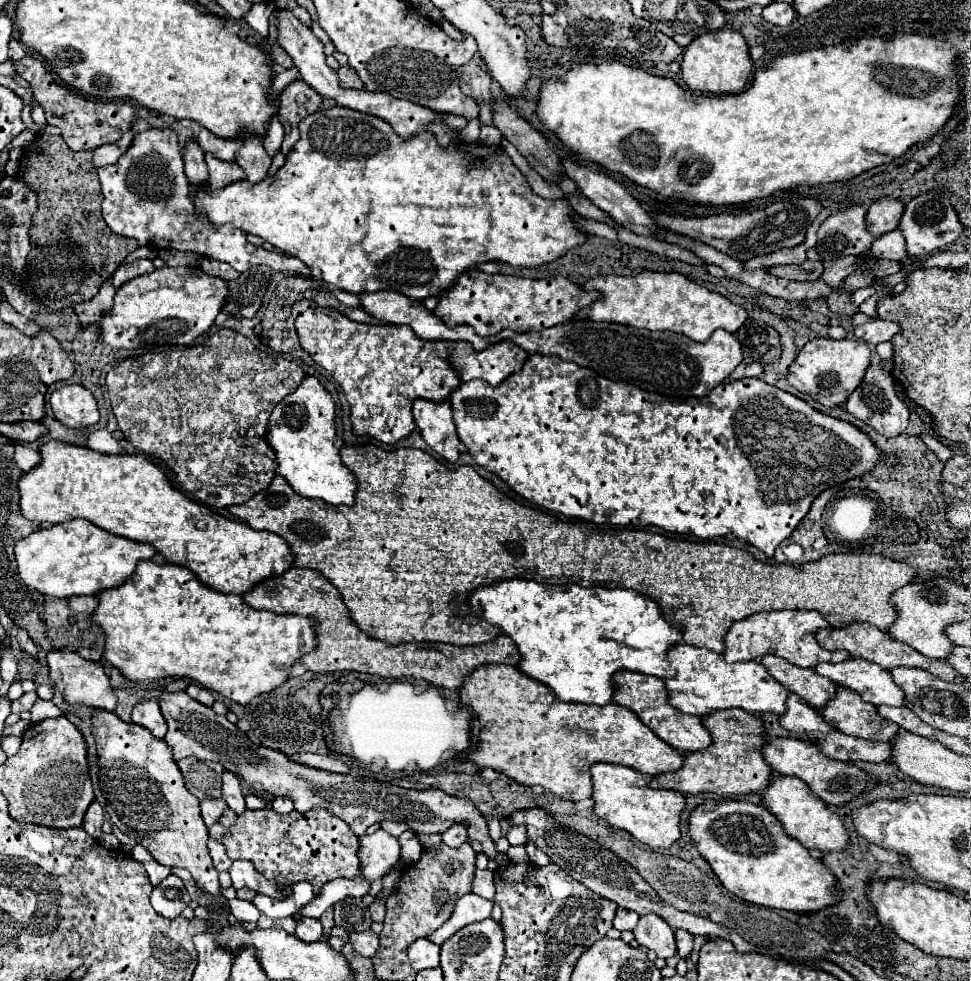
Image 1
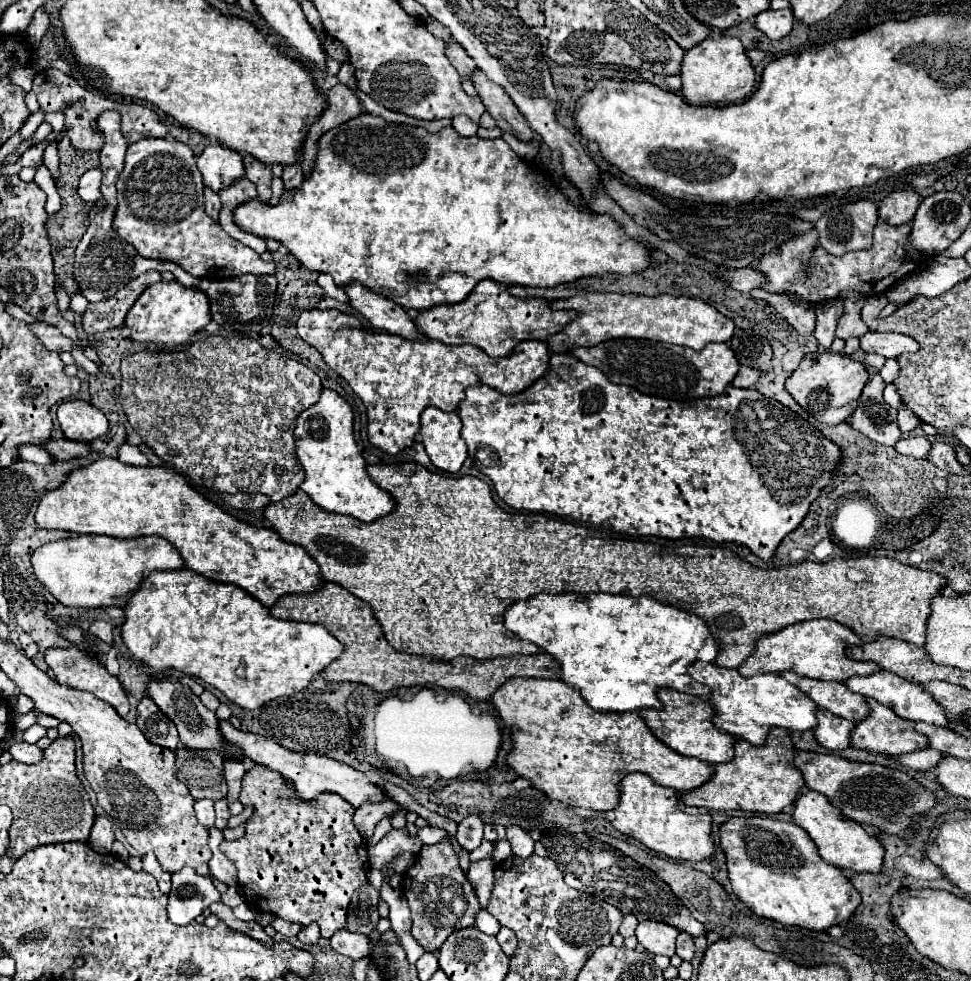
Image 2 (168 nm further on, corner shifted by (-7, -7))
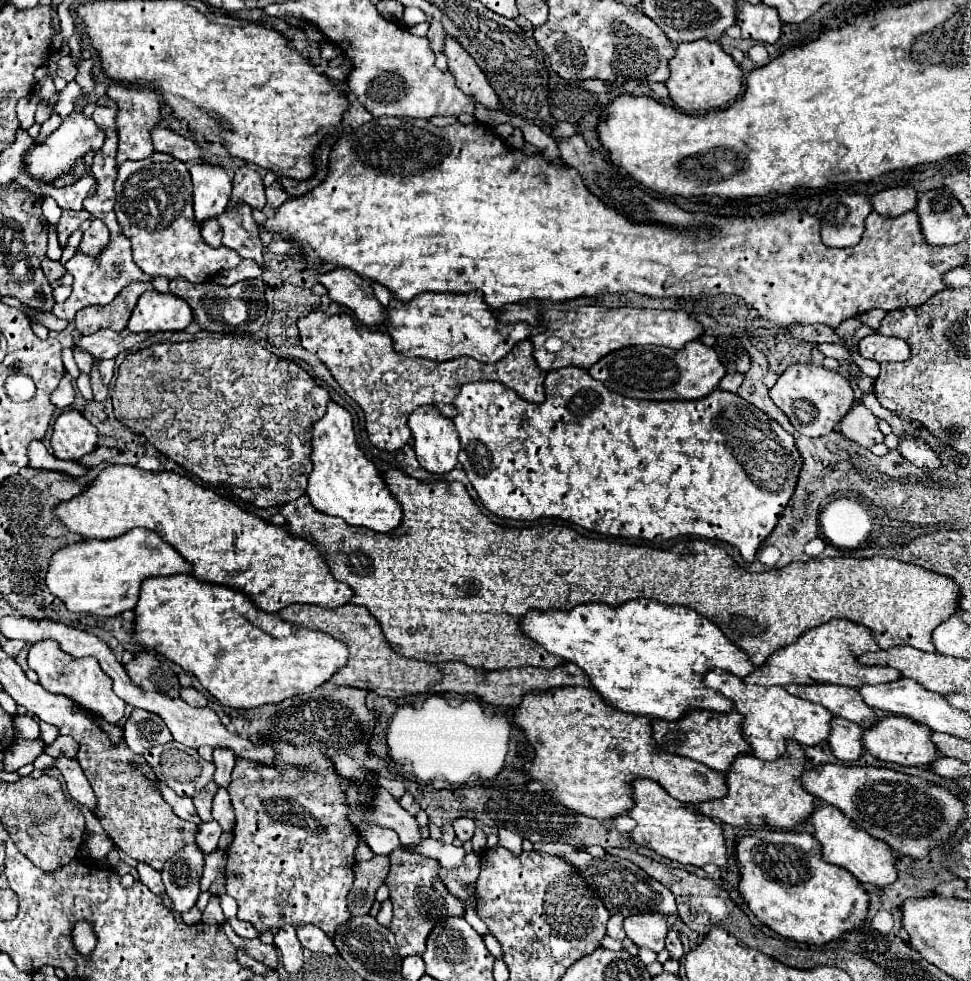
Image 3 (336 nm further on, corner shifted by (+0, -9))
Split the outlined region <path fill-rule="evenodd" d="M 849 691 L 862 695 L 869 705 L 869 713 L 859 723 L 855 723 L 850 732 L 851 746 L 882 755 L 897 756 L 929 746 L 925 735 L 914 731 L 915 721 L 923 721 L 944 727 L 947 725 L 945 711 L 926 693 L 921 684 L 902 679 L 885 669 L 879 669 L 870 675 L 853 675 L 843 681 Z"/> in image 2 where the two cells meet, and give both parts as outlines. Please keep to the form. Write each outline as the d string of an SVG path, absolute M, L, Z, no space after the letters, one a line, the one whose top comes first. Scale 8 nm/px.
M879 669L870 675L853 675L843 681L846 688L849 691L862 695L865 699L875 699L878 703L883 703L886 707L889 707L894 711L895 715L899 715L902 719L906 719L912 722L923 721L924 723L930 723L944 727L947 725L945 717L945 711L942 707L938 706L938 703L934 701L932 695L926 693L921 684L912 683L902 679L899 675L895 675L885 669Z
M875 699L866 700L866 703L869 705L868 715L859 723L855 723L850 732L852 747L886 756L897 756L929 746L927 737L914 731L914 722L895 715L894 711L883 703L878 703Z

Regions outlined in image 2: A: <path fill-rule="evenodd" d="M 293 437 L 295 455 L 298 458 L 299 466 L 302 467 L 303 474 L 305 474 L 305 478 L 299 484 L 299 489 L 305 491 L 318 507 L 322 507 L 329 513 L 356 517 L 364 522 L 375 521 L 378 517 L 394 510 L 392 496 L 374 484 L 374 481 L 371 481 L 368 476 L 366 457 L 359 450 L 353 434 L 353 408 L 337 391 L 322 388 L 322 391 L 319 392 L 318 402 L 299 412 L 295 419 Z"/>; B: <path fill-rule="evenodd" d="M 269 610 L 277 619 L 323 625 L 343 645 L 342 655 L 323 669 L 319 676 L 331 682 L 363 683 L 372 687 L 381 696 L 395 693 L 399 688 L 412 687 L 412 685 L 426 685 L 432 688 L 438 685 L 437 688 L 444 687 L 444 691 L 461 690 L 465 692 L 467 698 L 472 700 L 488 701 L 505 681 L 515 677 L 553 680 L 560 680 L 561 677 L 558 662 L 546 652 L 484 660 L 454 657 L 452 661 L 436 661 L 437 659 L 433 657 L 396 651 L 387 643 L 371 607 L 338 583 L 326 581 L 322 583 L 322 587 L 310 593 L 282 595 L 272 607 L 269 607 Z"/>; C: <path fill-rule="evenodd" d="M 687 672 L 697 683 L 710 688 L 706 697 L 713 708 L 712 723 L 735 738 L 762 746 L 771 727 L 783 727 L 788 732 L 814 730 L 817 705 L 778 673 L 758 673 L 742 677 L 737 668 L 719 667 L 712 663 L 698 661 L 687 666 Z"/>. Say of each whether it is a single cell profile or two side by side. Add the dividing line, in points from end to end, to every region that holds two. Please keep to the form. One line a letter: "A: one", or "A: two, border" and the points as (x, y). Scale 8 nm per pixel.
A: one
B: one
C: one

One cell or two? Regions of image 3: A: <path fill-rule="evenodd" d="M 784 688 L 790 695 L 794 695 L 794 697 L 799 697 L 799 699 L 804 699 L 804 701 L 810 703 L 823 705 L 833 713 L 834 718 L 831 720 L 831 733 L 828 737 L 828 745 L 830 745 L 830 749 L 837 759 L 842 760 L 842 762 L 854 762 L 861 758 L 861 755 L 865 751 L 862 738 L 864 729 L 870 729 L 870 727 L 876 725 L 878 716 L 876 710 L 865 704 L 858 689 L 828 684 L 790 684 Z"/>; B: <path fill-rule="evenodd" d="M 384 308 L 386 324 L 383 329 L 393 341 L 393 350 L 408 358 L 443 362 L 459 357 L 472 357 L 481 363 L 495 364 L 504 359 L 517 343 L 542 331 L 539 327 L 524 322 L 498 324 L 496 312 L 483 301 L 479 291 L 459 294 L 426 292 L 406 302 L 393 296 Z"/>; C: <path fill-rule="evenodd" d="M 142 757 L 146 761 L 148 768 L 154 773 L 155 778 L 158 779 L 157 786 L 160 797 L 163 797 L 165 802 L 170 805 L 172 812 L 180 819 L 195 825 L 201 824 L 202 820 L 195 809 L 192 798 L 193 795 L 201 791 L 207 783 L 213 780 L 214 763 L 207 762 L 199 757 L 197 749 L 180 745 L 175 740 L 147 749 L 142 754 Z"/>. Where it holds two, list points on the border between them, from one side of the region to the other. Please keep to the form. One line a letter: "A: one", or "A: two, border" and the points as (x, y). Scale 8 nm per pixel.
A: two, border (834, 717), (839, 716), (851, 720), (863, 730)
B: one
C: two, border (158, 781), (161, 780), (180, 795), (192, 797)

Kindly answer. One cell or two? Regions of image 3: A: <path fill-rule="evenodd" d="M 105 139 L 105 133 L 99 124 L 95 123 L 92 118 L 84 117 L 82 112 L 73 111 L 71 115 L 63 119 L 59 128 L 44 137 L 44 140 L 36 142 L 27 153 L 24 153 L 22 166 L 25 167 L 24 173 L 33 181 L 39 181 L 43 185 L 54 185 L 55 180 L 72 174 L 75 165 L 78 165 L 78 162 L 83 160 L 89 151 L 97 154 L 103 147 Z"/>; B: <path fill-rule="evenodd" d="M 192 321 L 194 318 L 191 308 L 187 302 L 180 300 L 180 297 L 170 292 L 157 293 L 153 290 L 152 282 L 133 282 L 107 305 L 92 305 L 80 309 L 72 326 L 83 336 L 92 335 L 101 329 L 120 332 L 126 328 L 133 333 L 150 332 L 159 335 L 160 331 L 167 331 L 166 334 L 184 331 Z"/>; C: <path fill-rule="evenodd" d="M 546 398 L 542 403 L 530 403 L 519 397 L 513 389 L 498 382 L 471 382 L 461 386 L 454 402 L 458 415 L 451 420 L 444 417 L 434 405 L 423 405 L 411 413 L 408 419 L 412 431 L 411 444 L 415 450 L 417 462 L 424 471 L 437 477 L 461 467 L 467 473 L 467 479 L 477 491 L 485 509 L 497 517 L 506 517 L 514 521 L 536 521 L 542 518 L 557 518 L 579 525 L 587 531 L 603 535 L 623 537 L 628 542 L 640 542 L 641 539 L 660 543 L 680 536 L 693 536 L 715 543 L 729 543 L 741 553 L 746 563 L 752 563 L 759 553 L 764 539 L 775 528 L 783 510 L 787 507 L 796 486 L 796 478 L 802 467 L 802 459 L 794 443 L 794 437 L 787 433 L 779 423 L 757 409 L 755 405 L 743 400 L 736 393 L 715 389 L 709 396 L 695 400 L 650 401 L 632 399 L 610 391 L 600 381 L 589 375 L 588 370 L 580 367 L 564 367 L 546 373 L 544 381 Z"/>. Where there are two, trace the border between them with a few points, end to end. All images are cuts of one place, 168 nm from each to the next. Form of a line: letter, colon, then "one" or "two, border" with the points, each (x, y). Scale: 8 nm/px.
A: one
B: two, border (152, 290), (146, 290), (137, 299), (126, 327)
C: two, border (453, 420), (452, 422), (459, 440), (459, 452), (457, 455), (459, 466)

